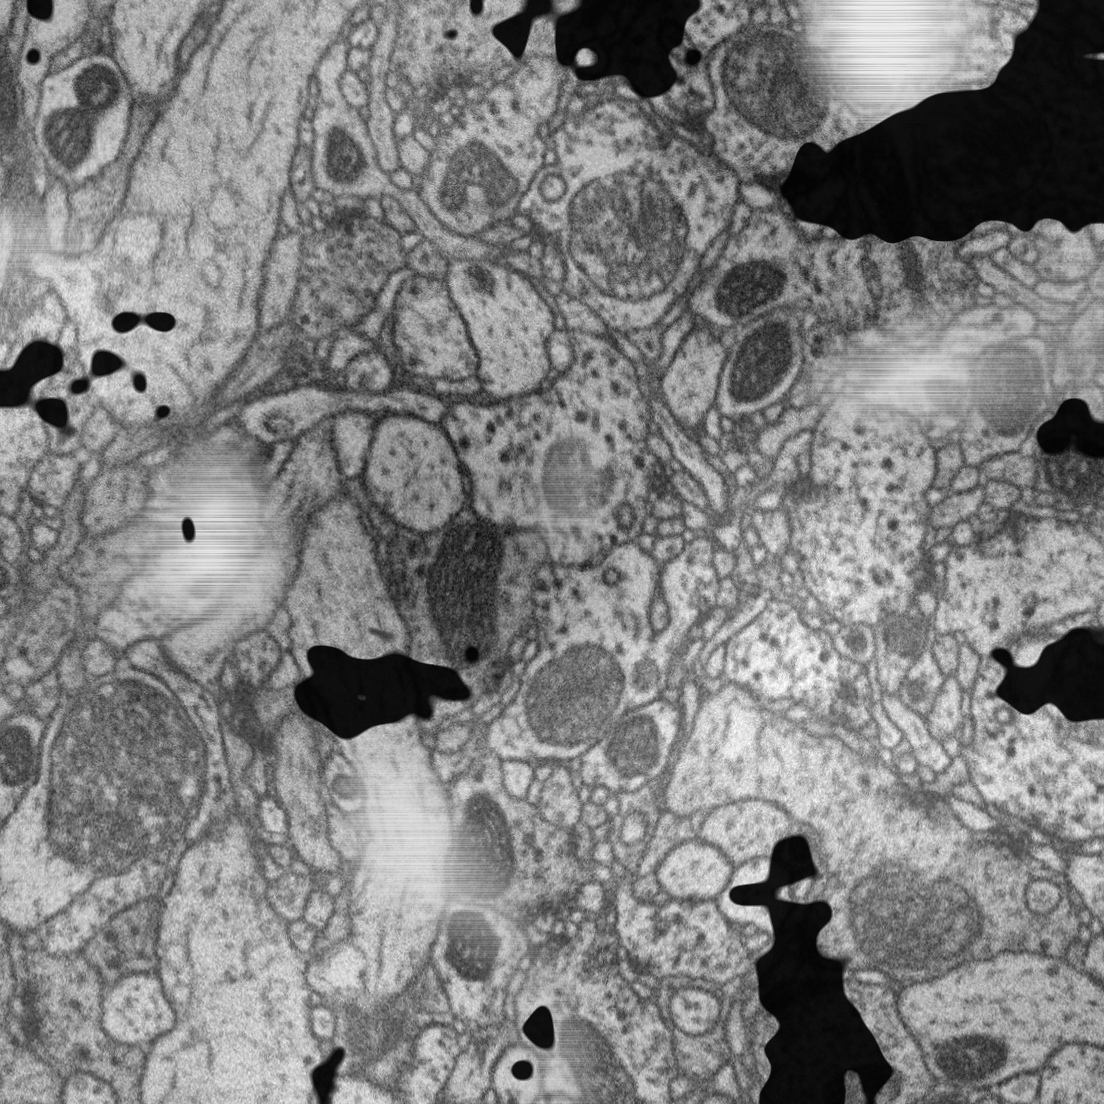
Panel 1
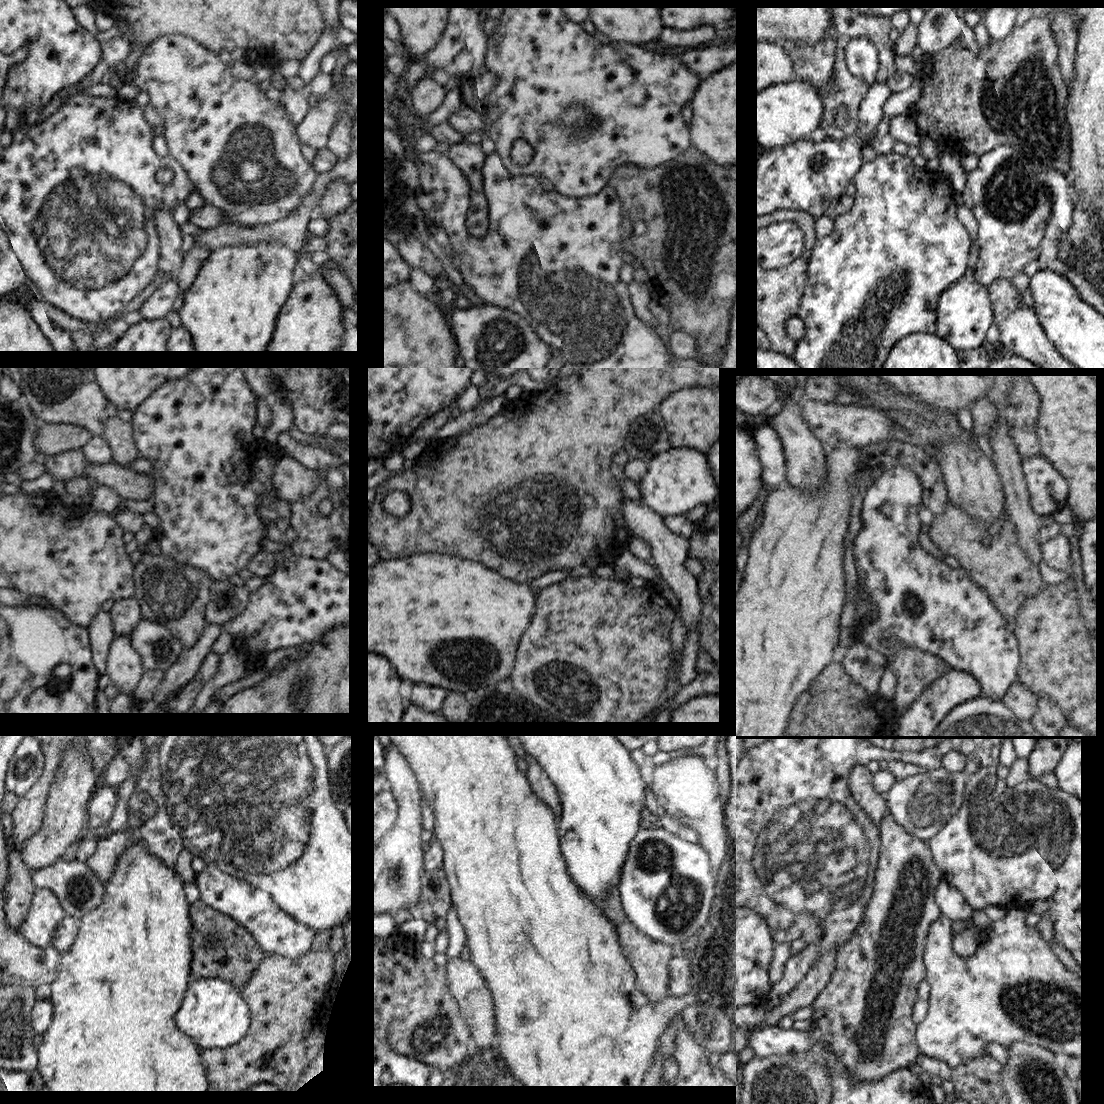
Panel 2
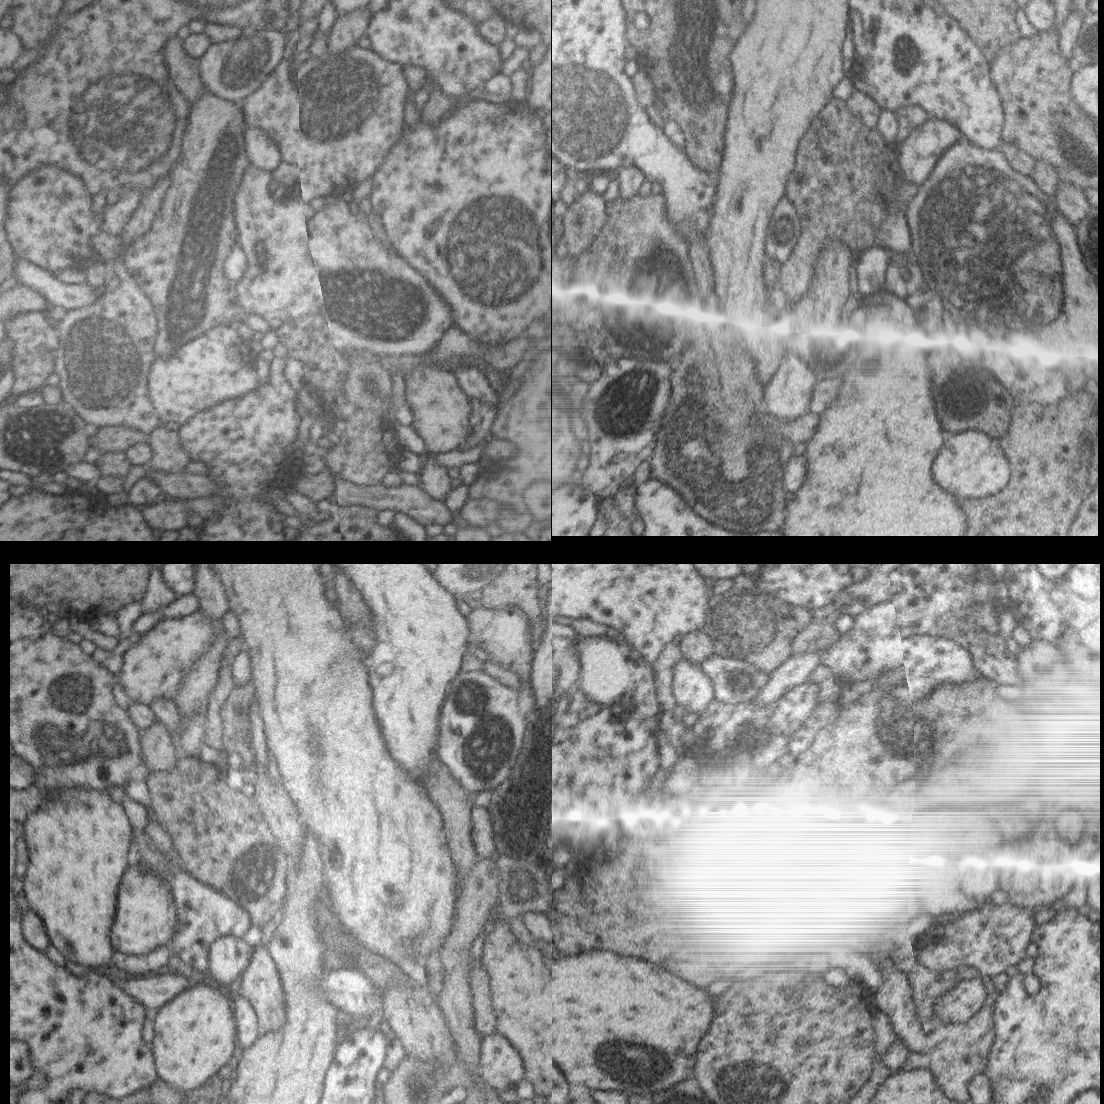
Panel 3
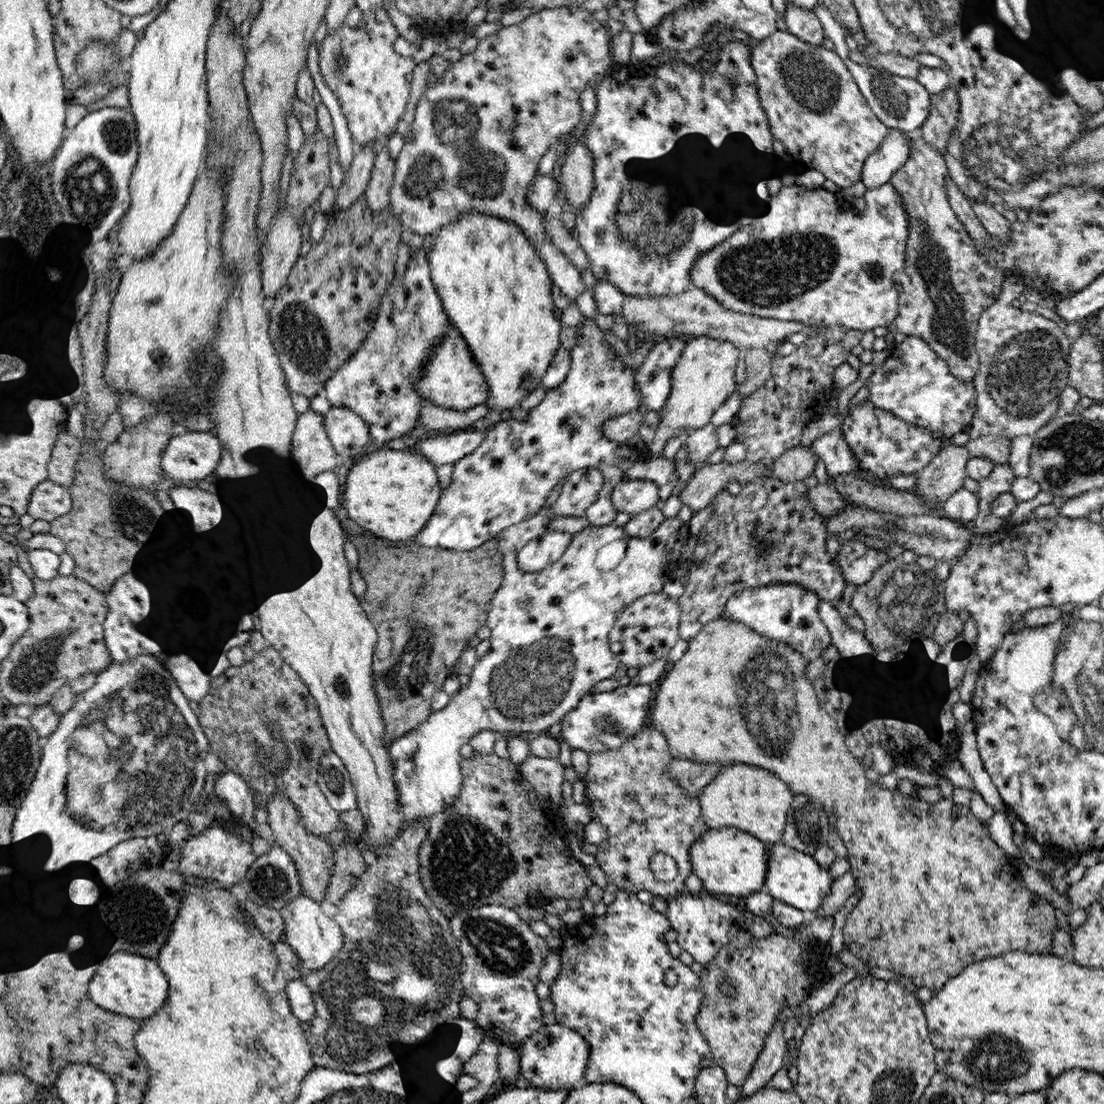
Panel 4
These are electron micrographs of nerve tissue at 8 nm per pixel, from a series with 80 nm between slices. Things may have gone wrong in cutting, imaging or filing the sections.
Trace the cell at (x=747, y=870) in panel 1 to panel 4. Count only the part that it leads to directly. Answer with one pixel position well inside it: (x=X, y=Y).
(x=800, y=881)

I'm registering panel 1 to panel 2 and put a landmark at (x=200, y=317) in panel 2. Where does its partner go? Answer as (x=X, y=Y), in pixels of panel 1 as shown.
(x=537, y=323)

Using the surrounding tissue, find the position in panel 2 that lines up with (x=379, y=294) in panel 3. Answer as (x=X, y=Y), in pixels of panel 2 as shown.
(x=1054, y=999)

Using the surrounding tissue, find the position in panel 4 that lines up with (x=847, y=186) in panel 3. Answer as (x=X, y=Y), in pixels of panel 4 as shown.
(x=265, y=726)

